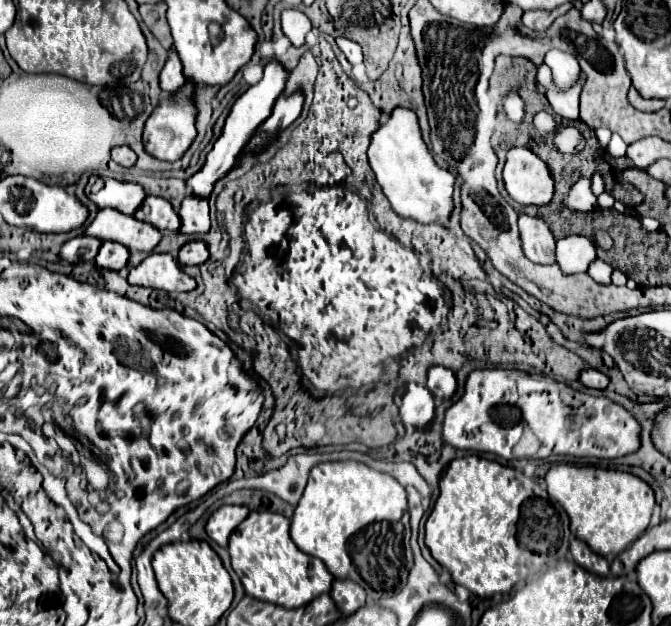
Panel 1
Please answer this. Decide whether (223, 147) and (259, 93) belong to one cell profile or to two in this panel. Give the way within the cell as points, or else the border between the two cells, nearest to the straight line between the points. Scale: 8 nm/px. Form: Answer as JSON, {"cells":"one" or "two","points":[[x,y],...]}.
{"cells":"one","points":[[244,110]]}

